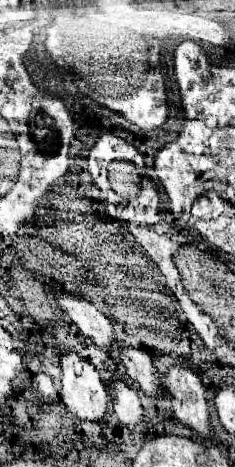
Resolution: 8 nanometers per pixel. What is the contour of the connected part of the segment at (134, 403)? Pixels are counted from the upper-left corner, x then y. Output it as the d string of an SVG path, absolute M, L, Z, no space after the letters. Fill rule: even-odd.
M110 380L110 384L106 382L106 388L114 396L112 410L122 424L132 428L138 422L142 422L142 418L144 418L142 416L142 404L140 404L140 396L136 390L132 390L122 380Z

